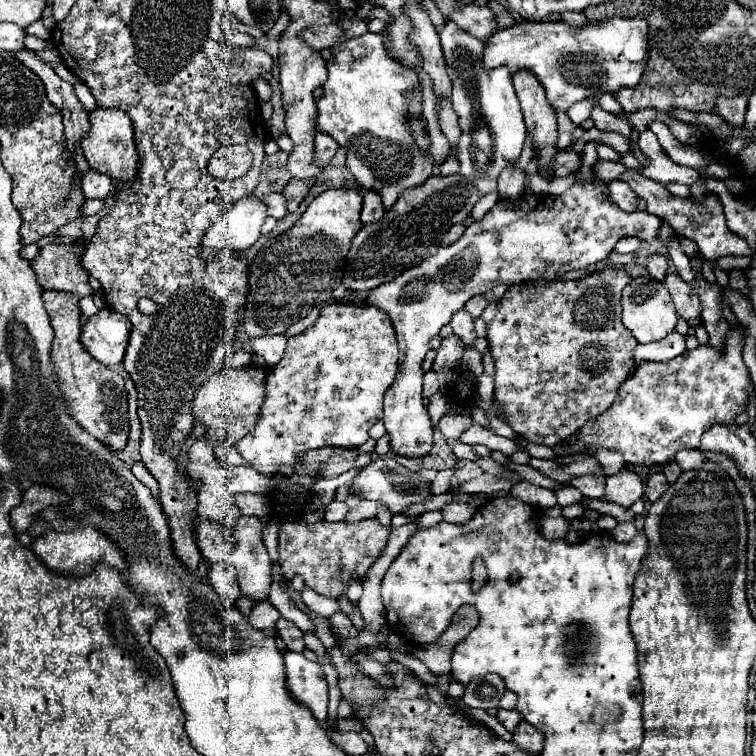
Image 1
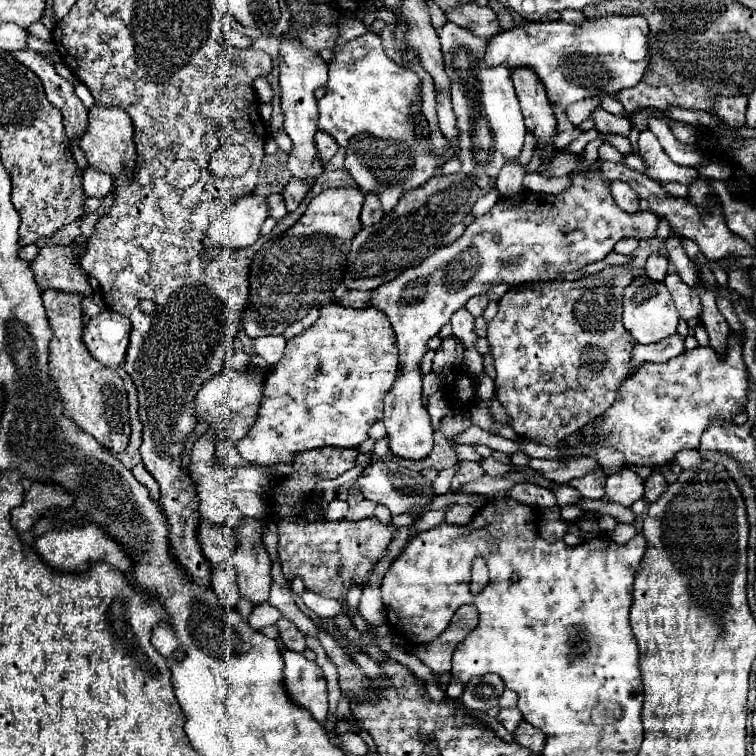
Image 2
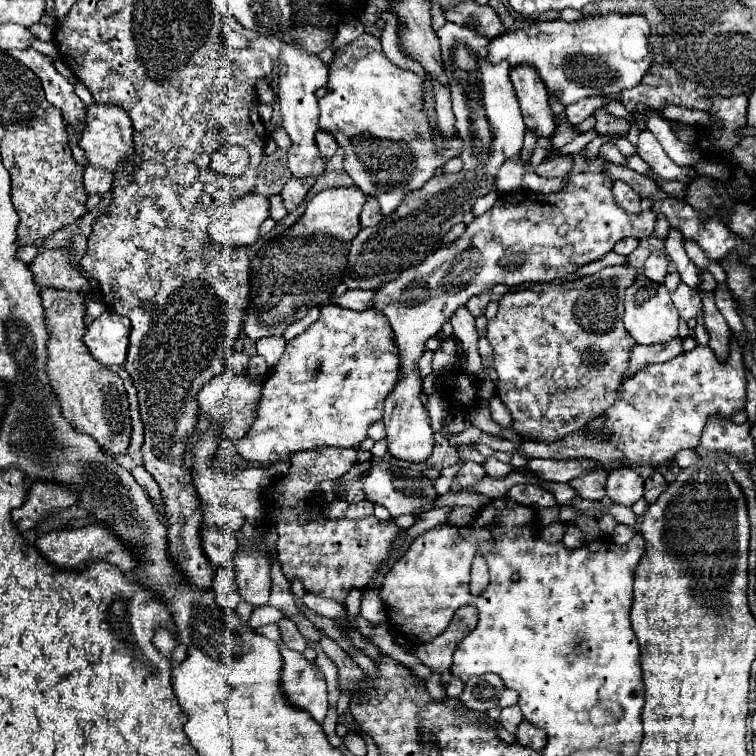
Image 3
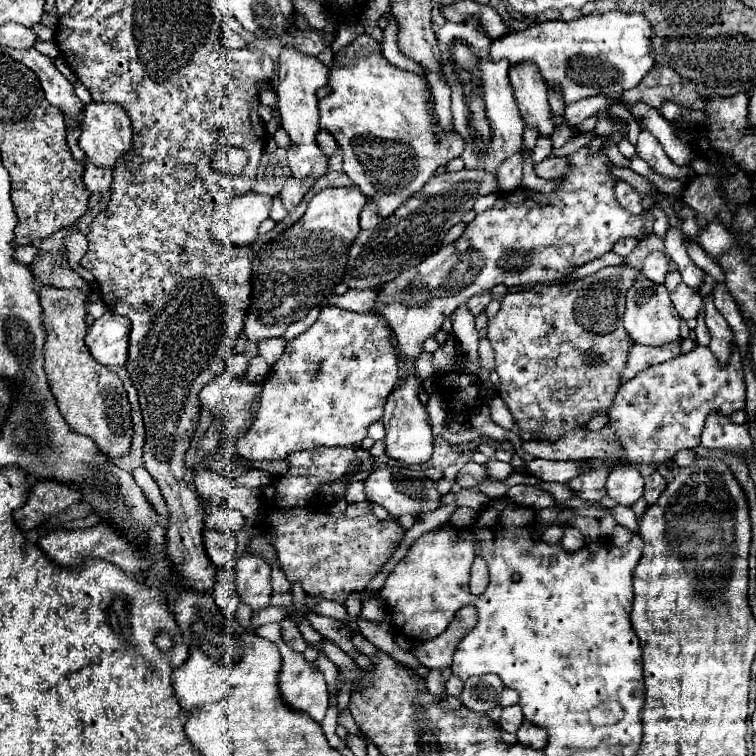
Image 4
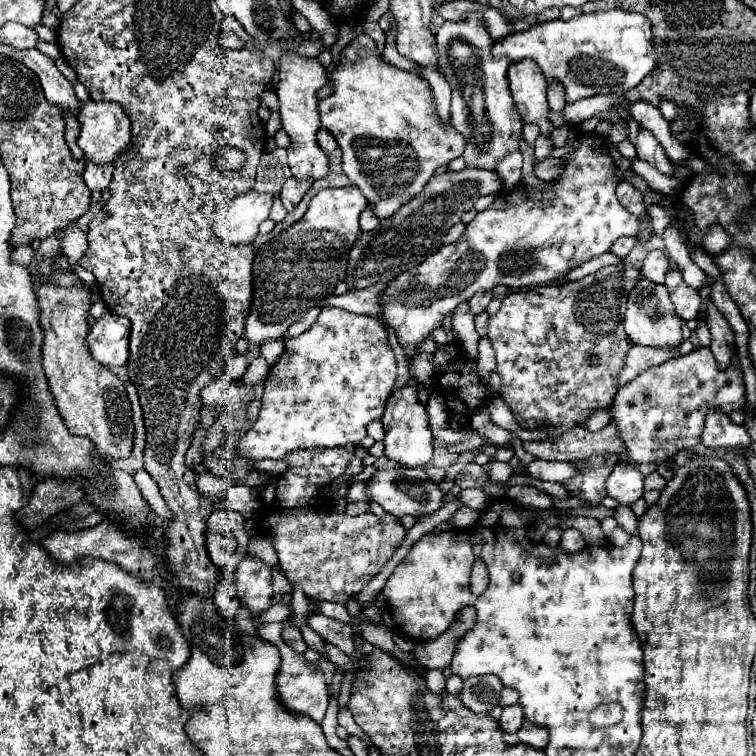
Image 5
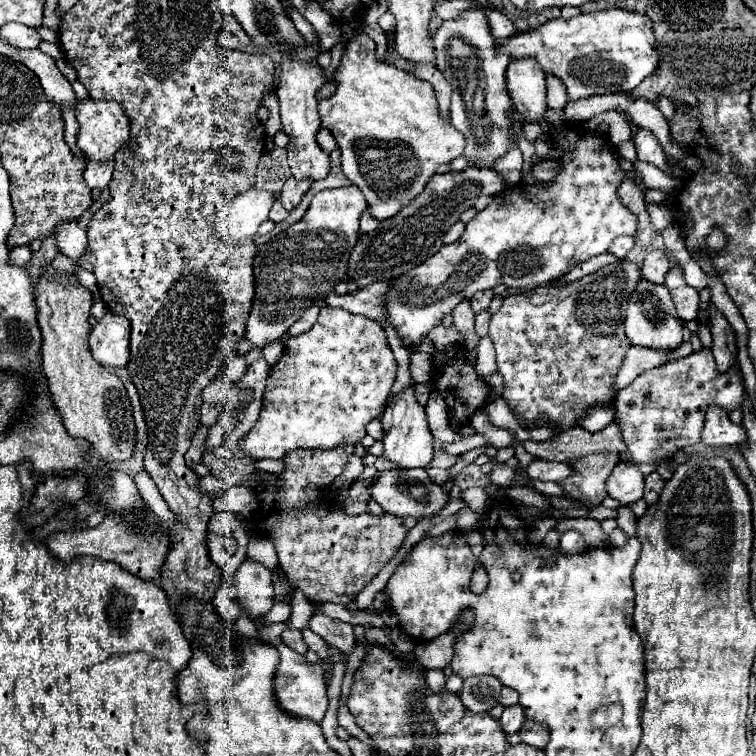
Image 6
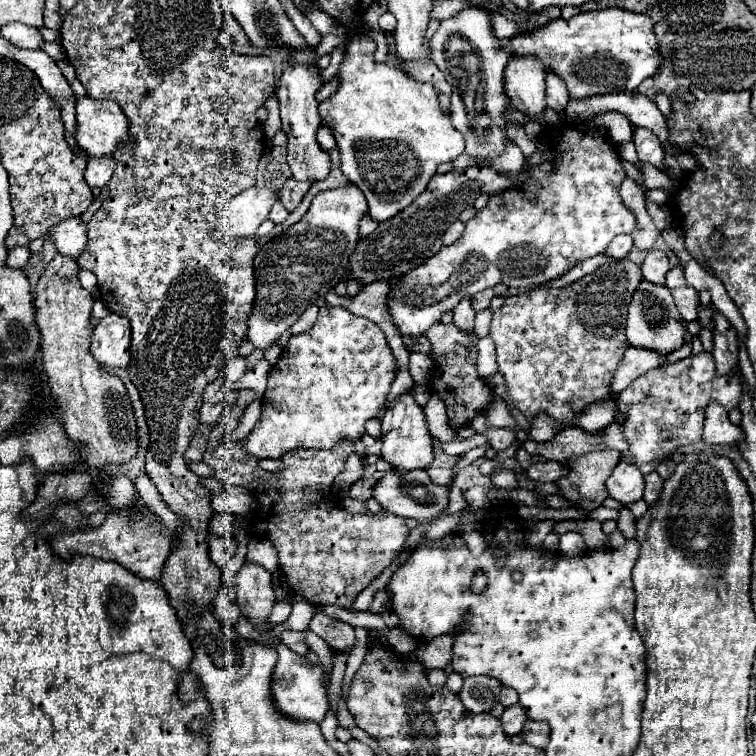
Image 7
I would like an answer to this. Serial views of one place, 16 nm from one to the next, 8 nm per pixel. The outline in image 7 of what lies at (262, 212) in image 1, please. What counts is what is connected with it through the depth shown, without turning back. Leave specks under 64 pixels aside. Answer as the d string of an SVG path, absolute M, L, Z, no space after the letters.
M258 186L240 192L226 208L222 222L218 224L218 230L228 232L234 238L254 236L258 226L264 220L268 220L268 210L278 198L280 198L278 192Z

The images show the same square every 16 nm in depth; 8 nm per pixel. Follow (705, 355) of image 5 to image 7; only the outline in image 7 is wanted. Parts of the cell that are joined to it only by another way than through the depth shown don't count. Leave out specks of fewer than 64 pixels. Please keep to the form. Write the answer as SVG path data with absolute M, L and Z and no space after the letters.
M710 352L684 358L676 364L654 368L636 378L630 388L618 394L618 412L624 416L622 432L630 444L636 464L656 462L670 456L676 448L700 440L704 410L710 402L738 408L742 384L736 376L718 376Z

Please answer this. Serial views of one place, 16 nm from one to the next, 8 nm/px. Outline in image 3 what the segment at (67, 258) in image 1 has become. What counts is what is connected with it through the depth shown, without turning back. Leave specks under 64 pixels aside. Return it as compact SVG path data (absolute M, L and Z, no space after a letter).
M68 248L60 250L42 250L36 260L30 264L34 280L40 288L62 288L62 290L82 290L92 292L88 280L70 264Z

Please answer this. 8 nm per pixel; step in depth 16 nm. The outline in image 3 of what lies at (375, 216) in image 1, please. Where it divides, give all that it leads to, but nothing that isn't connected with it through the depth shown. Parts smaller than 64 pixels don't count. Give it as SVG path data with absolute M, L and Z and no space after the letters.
M368 198L366 204L364 204L364 210L362 210L362 216L360 216L360 226L362 228L372 228L380 220L382 220L382 216L378 212L378 202L372 200L372 198Z

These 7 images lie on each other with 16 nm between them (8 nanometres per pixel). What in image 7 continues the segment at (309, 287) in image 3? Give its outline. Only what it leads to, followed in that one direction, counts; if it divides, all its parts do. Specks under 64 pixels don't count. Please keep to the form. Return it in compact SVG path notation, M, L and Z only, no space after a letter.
M354 184L326 190L314 196L310 210L300 222L260 246L254 258L256 302L248 324L248 340L258 350L264 352L270 348L308 306L326 304L326 292L344 280L348 260L358 244L358 228L364 214L366 200Z

